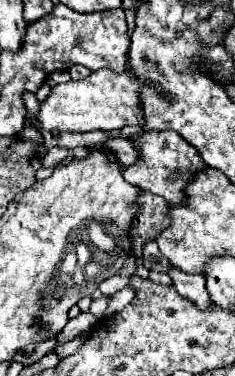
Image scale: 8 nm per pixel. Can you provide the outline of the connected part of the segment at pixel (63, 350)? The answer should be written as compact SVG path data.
M80 337L74 338L74 340L70 342L66 342L64 344L59 344L55 349L54 352L58 355L59 359L63 359L65 357L68 357L76 351L78 351L82 344L84 344L85 340L81 339Z

